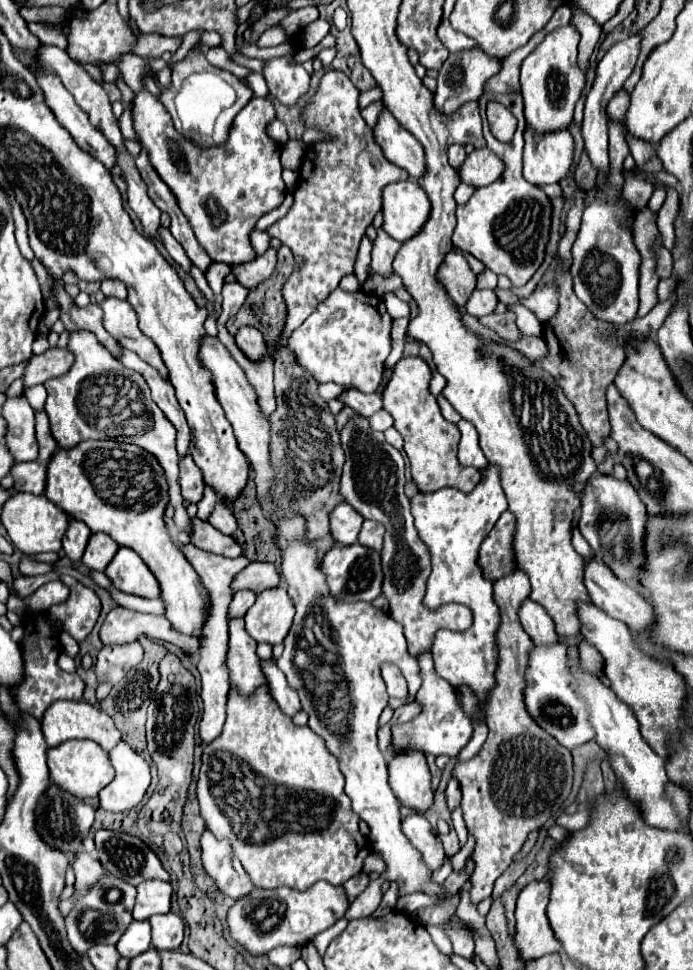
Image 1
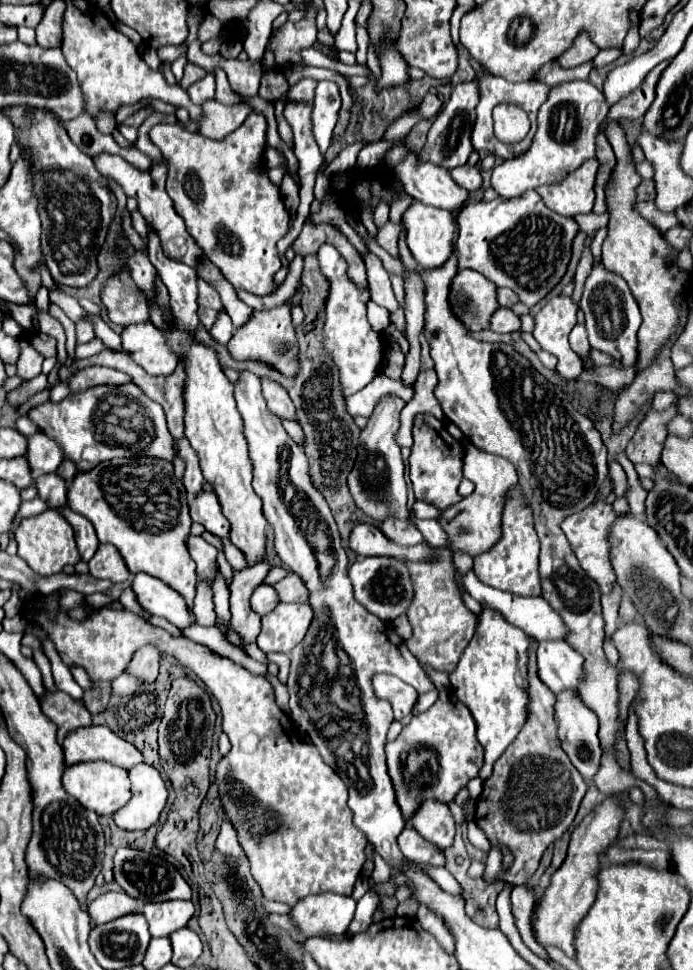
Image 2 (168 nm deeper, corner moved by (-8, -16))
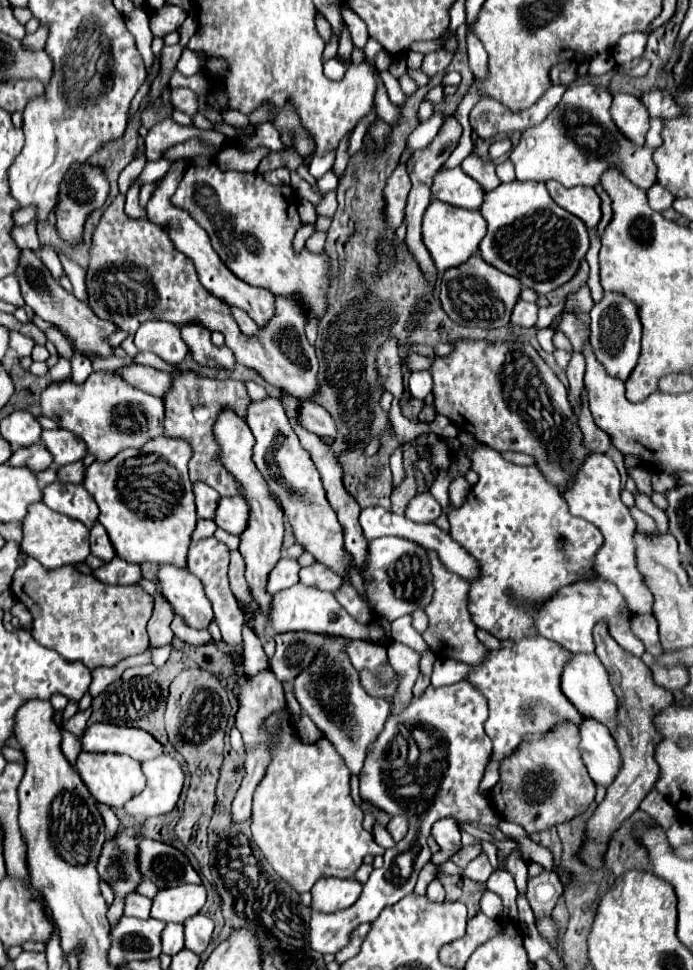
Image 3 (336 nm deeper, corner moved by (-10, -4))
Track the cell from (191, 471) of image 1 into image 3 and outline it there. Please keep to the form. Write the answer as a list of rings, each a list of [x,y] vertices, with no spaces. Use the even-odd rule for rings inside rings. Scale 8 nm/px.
[[[238,496],[222,498],[216,510],[216,524],[228,534],[240,536],[244,532],[244,526],[248,524],[248,502]]]

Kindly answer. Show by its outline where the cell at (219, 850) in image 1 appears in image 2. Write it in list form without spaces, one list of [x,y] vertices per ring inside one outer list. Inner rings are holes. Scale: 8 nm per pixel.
[[[222,822],[222,828],[220,828],[220,834],[218,834],[218,840],[216,840],[216,850],[228,858],[232,858],[234,862],[238,860],[238,856],[242,854],[242,848],[238,844],[238,838],[236,838],[236,830],[230,822]]]

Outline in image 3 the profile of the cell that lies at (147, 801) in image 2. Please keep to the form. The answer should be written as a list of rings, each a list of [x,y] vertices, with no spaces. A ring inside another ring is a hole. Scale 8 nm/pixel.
[[[162,754],[142,762],[142,770],[148,778],[148,784],[144,792],[140,792],[124,806],[126,812],[134,818],[150,818],[172,812],[186,778],[182,764],[168,754]]]

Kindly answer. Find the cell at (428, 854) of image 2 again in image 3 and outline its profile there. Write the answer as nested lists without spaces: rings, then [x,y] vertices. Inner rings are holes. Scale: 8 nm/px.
[[[392,816],[392,820],[388,822],[386,830],[390,832],[390,836],[396,842],[400,842],[406,836],[406,832],[408,832],[408,818],[406,816]]]

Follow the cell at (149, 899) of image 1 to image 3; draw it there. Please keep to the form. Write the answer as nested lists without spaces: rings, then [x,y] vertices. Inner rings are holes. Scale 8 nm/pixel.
[[[180,884],[160,890],[152,904],[152,918],[164,922],[184,922],[196,916],[206,902],[206,888],[200,884]]]

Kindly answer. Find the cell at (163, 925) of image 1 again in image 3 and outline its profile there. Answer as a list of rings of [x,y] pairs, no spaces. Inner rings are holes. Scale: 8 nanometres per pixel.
[[[196,914],[192,918],[188,918],[184,922],[184,934],[186,934],[186,948],[202,954],[206,950],[206,946],[212,940],[212,932],[214,932],[214,920],[210,920],[208,916]]]

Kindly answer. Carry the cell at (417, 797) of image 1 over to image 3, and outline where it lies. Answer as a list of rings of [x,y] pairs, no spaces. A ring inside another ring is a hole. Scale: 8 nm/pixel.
[[[442,818],[434,824],[432,828],[432,836],[436,840],[436,844],[440,846],[440,850],[436,854],[432,854],[432,862],[434,864],[444,864],[448,862],[460,848],[460,828],[458,822],[452,818]]]

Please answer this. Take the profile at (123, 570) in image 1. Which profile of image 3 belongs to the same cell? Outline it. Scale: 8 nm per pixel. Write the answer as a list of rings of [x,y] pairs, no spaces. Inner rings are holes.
[[[170,564],[160,566],[158,582],[162,594],[174,606],[176,614],[186,620],[192,628],[208,628],[214,612],[212,604],[204,594],[202,582],[188,572],[188,568],[176,568]]]

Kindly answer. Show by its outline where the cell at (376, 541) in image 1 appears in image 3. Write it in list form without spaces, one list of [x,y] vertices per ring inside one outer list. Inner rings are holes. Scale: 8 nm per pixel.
[[[428,492],[414,496],[406,510],[406,518],[414,522],[434,522],[438,516],[440,516],[440,504]]]

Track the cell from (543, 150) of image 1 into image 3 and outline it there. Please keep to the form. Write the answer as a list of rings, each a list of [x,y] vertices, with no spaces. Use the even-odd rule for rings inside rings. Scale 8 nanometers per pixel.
[[[550,180],[546,182],[548,192],[552,200],[568,210],[570,214],[578,216],[588,228],[596,228],[600,218],[602,218],[602,208],[600,208],[600,196],[596,194],[594,188],[586,186],[576,186],[576,188],[564,188],[562,184]]]

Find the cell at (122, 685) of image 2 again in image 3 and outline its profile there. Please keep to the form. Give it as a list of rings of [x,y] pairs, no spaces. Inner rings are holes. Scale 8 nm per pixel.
[[[166,644],[166,646],[162,646],[162,648],[156,648],[156,650],[154,650],[154,656],[152,656],[152,664],[154,664],[156,668],[162,668],[162,666],[166,664],[166,660],[170,658],[170,652],[172,652],[172,644]]]

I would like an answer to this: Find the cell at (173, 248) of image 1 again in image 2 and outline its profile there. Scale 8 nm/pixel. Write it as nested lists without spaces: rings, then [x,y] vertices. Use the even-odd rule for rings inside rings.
[[[198,280],[198,318],[208,330],[214,324],[220,308],[222,308],[222,302],[218,292],[212,286],[208,286],[204,280]]]

